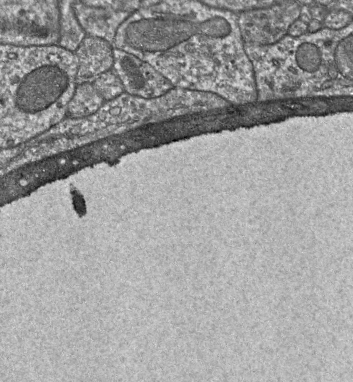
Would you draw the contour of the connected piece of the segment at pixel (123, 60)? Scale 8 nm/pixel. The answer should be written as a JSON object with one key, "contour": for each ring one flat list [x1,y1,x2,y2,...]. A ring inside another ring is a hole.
{"contour":[[112,47,111,71,122,82,124,92,143,98,155,98,165,94,173,85,149,63,133,54]]}

